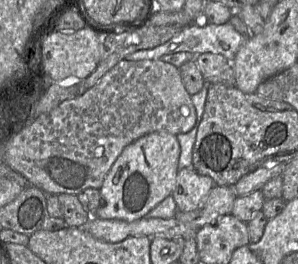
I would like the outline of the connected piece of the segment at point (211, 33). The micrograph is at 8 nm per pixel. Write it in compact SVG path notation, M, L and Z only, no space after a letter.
M195 22L184 27L169 41L152 49L139 50L129 54L129 61L157 60L176 52L190 52L195 55L215 53L232 62L242 44L250 37L238 33L230 22L222 25Z

